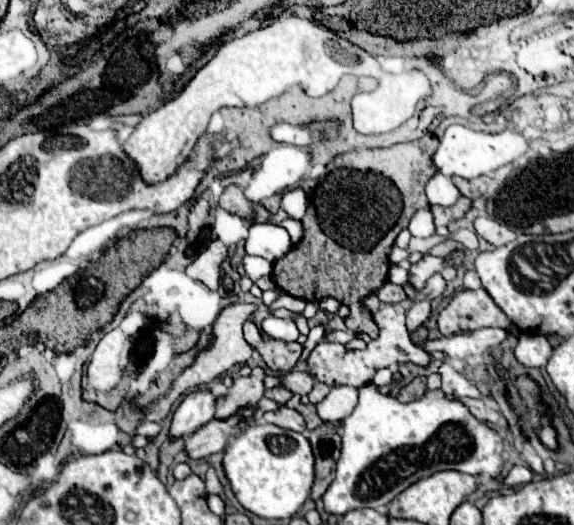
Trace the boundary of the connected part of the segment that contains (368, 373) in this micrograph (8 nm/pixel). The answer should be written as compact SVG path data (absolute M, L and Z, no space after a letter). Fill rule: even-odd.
M381 305L377 315L373 317L373 321L379 327L379 337L375 341L367 343L367 347L363 351L345 351L341 343L319 343L307 359L309 375L330 387L339 385L361 387L361 385L369 383L381 367L393 367L395 361L411 361L419 367L429 367L431 357L423 349L413 345L409 339L409 331L405 327L405 309L403 307Z

